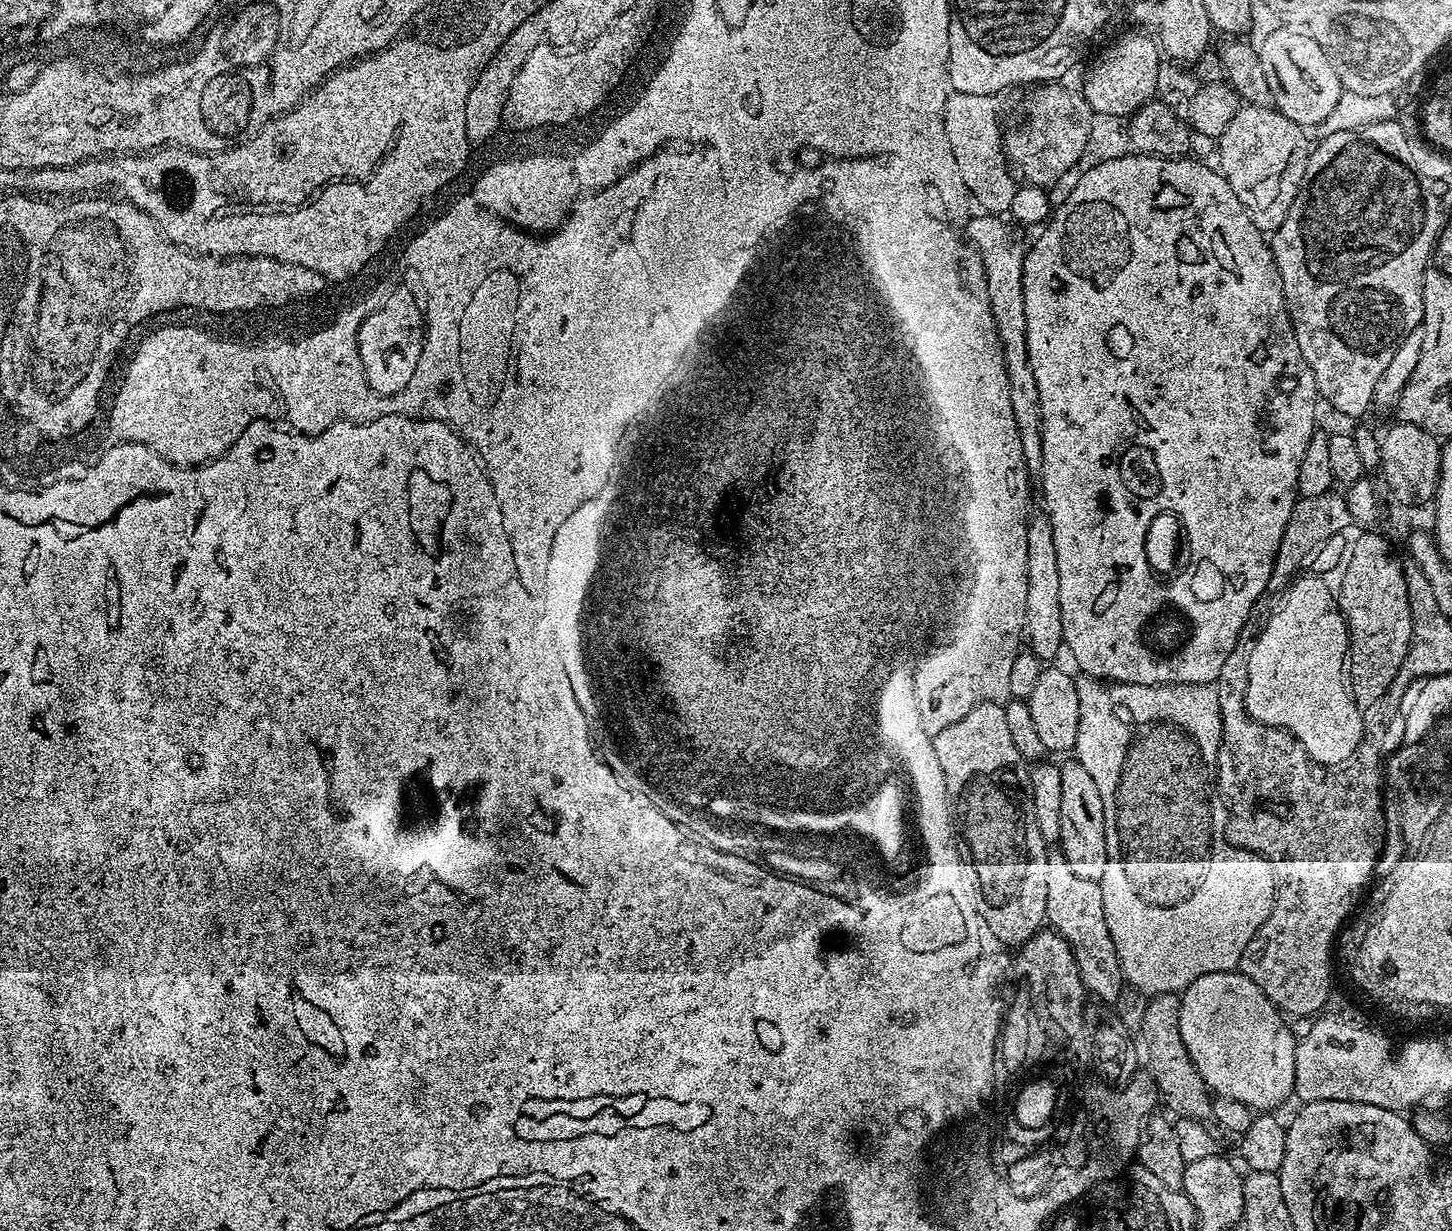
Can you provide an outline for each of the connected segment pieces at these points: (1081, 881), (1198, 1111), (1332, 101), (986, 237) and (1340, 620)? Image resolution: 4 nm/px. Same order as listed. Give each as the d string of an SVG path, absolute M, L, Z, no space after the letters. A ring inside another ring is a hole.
M1058 850L1048 853L1046 866L1046 920L1072 948L1084 987L1100 1000L1115 1002L1122 987L1122 969L1110 930L1106 926L1106 910L1102 906L1099 883L1087 880L1074 870Z
M1159 993L1149 999L1144 1012L1143 1026L1140 1033L1146 1044L1148 1066L1152 1072L1155 1089L1161 1101L1178 1118L1209 1121L1212 1115L1213 1097L1208 1084L1198 1074L1189 1052L1182 1042L1180 1026L1180 999L1177 993Z
M1292 26L1283 27L1274 29L1264 41L1259 41L1258 44L1262 74L1266 74L1266 82L1270 86L1272 95L1271 103L1279 112L1286 114L1294 122L1305 126L1311 126L1311 124L1319 126L1324 118L1329 117L1330 110L1334 110L1334 106L1338 102L1342 91L1340 76L1336 72L1336 65L1333 64L1331 56L1325 52L1322 46L1318 46L1318 42L1313 36Z
M976 214L974 222L969 226L970 239L975 240L976 245L984 255L987 264L989 288L991 288L992 306L991 313L994 316L994 335L1000 343L1002 362L1008 379L1008 393L1010 394L1010 406L1016 423L1016 435L1020 437L1020 452L1024 456L1024 464L1027 471L1032 474L1039 473L1040 459L1042 458L1042 438L1040 437L1040 391L1034 382L1032 373L1032 359L1026 346L1026 310L1024 309L1024 254L1025 245L1020 245L1016 237L1015 227L1007 228L1001 217L996 214Z
M1308 576L1299 577L1291 583L1282 606L1271 619L1265 621L1263 631L1246 658L1251 707L1252 712L1263 720L1296 728L1302 738L1302 746L1310 750L1314 758L1342 762L1352 752L1364 725L1364 720L1356 720L1356 712L1352 712L1352 704L1348 704L1344 688L1340 688L1340 672L1346 667L1348 655L1348 625L1333 587L1331 590L1323 577Z

